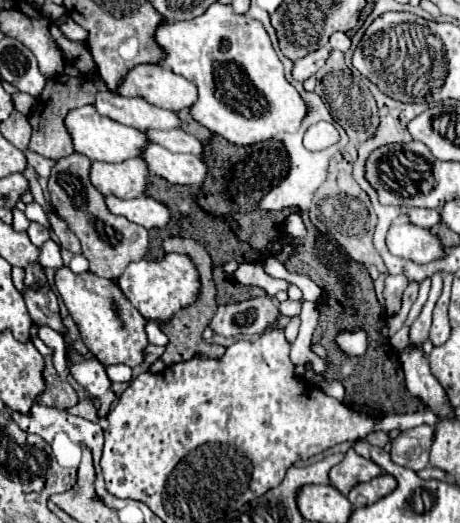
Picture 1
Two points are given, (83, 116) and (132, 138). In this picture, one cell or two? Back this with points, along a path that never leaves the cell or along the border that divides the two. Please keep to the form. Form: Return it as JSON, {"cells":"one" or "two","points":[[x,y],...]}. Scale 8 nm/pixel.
{"cells":"one","points":[[105,133]]}

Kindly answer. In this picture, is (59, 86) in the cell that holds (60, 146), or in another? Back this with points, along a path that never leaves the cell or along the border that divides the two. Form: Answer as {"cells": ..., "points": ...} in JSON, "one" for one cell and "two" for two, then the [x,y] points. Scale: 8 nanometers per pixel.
{"cells":"one","points":[[50,118]]}

